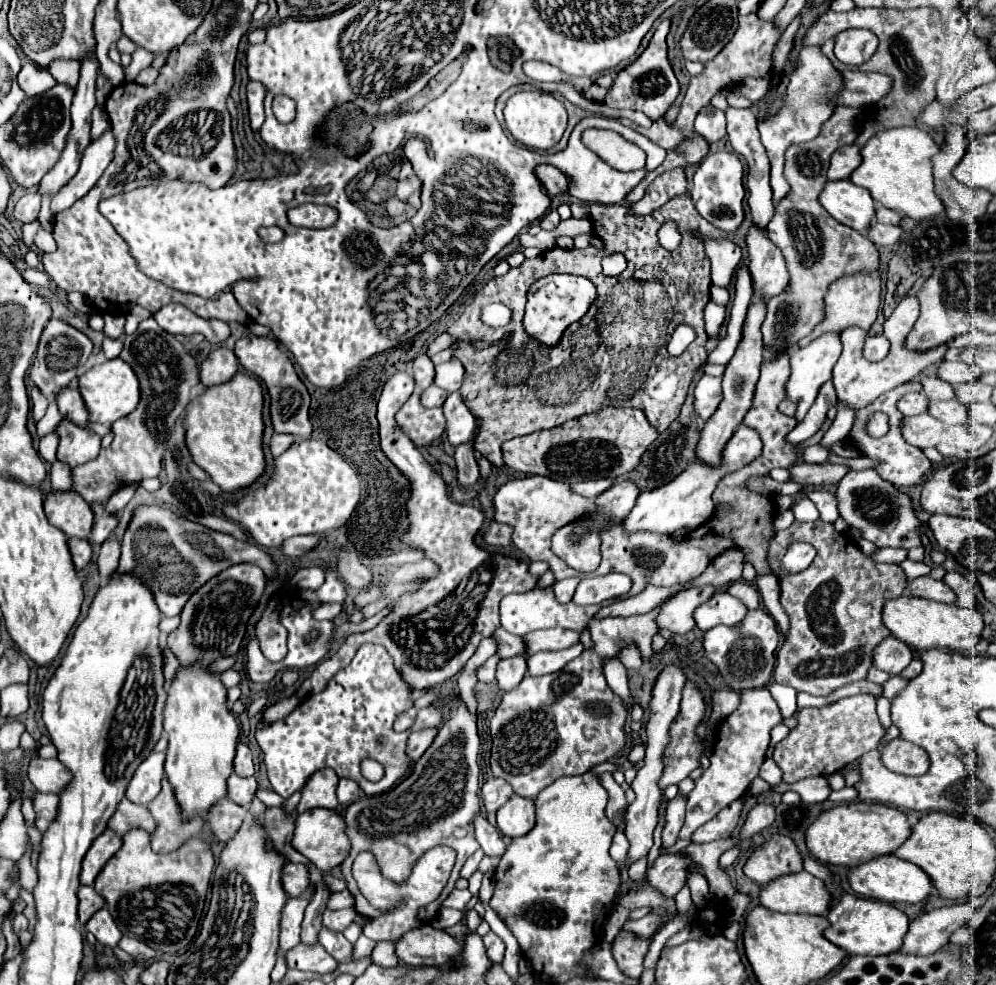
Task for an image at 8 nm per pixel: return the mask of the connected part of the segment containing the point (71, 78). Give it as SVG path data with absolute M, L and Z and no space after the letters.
M71 59L53 61L49 65L49 73L53 75L53 79L57 83L63 83L67 87L75 87L75 83L79 83L79 61L71 61Z

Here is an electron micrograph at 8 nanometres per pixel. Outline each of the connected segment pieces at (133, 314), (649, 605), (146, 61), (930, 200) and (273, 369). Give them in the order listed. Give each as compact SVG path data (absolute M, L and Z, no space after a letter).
M134 305L129 313L125 315L125 336L132 335L137 331L139 324L152 316L152 314L139 305Z
M685 583L681 585L673 585L673 587L651 587L648 585L645 591L641 591L635 597L627 597L627 599L619 599L607 607L603 607L599 611L599 617L627 617L627 615L643 615L645 611L659 607L659 603L663 603L667 597L671 597L673 593L685 589Z
M139 47L131 57L133 57L131 65L125 67L125 81L133 81L135 75L137 75L141 69L147 69L147 67L151 65L151 61L153 61L153 55L151 55L147 49L141 49L141 47Z
M893 127L875 133L863 147L863 163L853 171L851 181L865 187L871 197L887 209L893 209L911 219L929 219L943 211L943 203L933 191L933 175L929 157L939 147L931 135L919 127Z
M243 337L235 343L235 355L239 363L253 375L265 381L267 391L271 395L271 423L275 433L289 433L299 439L311 439L313 427L309 421L309 393L307 387L301 383L299 375L295 373L293 363L289 361L287 353L279 347L275 339L269 337Z

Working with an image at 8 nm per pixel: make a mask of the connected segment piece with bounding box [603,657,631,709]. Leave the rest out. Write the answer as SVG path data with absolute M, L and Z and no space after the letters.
M607 657L603 659L603 673L605 673L605 679L609 683L609 687L623 699L625 707L629 707L629 685L627 685L627 669L613 657Z

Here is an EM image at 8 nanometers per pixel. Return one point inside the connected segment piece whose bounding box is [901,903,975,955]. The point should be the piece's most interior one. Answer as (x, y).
(930, 931)

